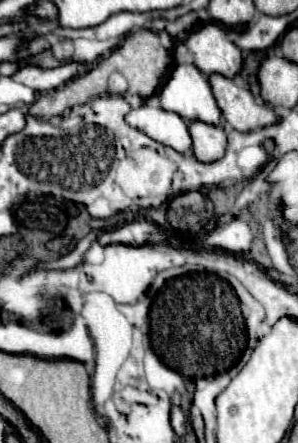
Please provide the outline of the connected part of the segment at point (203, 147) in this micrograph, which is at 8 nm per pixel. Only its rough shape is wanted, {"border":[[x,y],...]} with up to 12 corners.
{"border":[[189,123],[193,153],[217,161],[227,147],[221,125]]}

